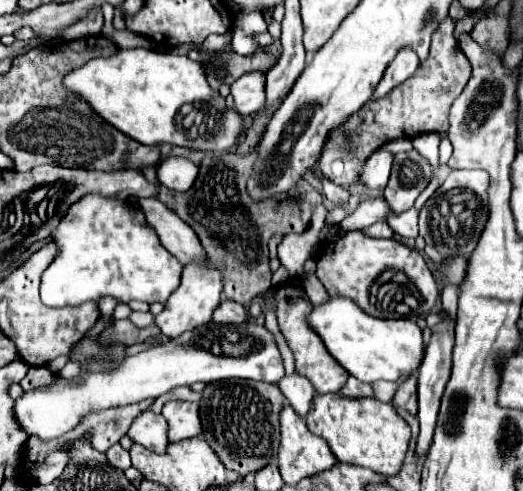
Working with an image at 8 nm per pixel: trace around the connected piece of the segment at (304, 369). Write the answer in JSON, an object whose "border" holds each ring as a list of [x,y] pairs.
{"border":[[[289,276],[283,284],[279,284],[275,288],[273,308],[275,308],[275,316],[277,316],[277,322],[279,322],[281,334],[285,336],[285,340],[287,340],[287,344],[289,344],[293,356],[295,356],[295,372],[301,374],[301,376],[307,376],[309,382],[315,386],[317,394],[339,392],[343,388],[343,384],[347,382],[349,374],[345,372],[345,368],[341,368],[341,364],[337,364],[337,360],[333,360],[333,356],[329,356],[329,350],[325,348],[325,344],[309,328],[307,316],[311,314],[313,304],[309,302],[309,296],[305,294],[303,280],[299,276]]]}

